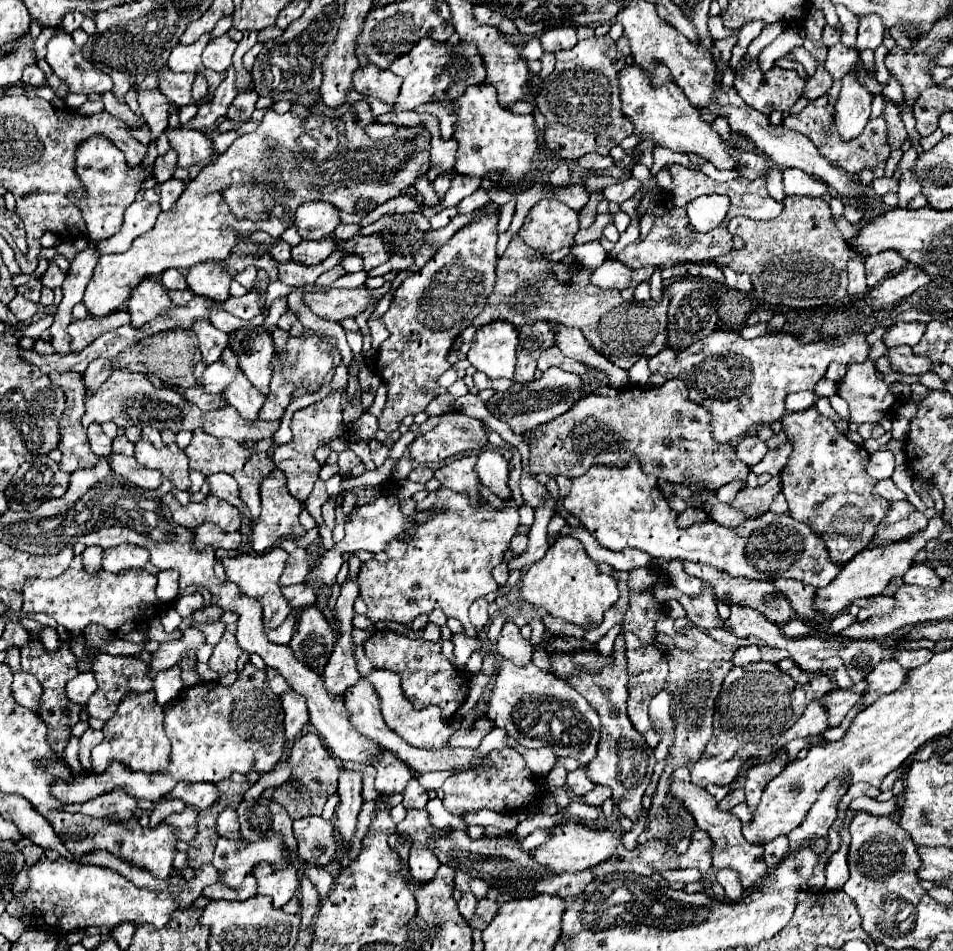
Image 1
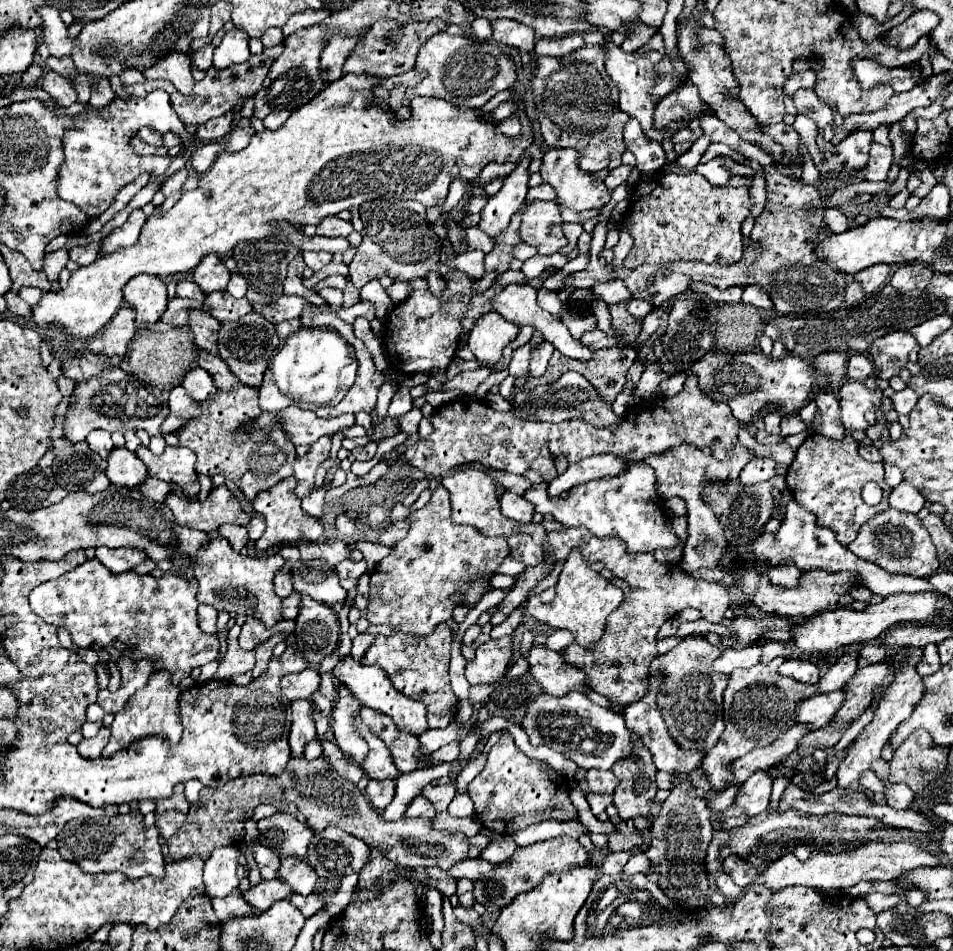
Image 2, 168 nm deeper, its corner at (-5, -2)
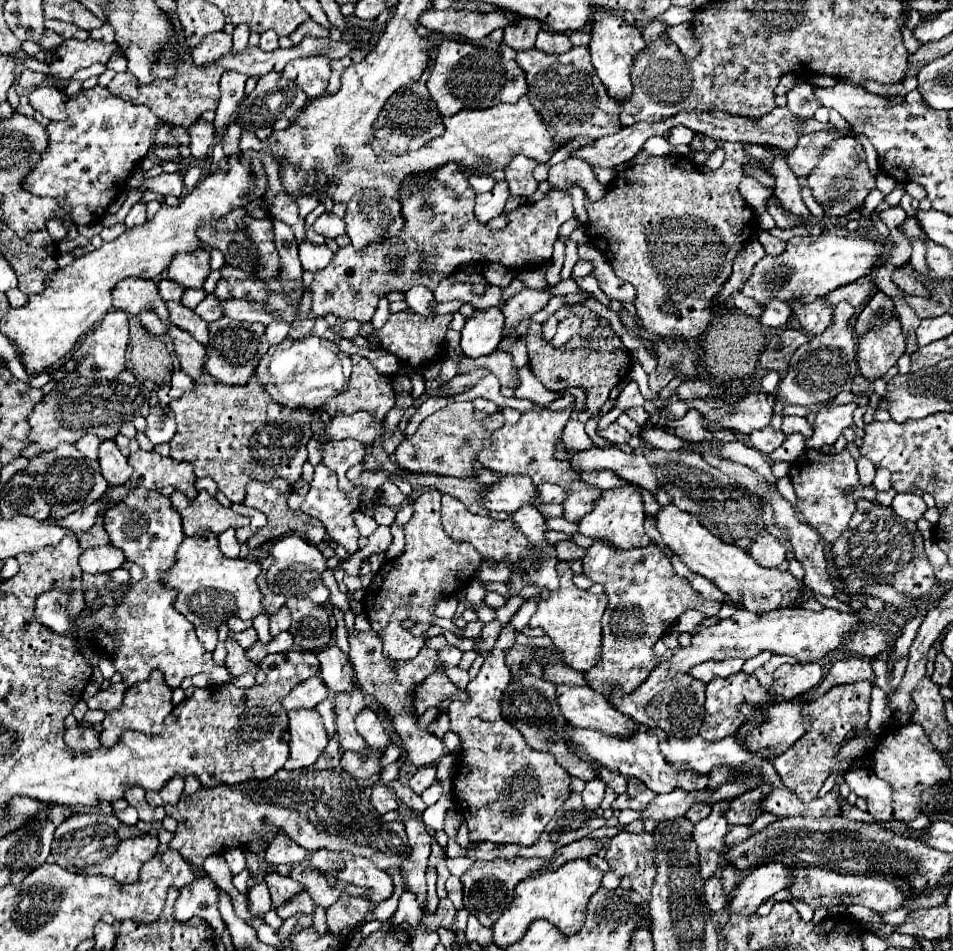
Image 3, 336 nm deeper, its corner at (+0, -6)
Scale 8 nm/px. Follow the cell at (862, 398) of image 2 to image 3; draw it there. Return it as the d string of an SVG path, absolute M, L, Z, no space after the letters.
M855 403L847 405L831 405L817 413L813 423L813 435L805 441L805 449L819 451L823 445L833 445L843 429L851 427L853 411L857 409Z

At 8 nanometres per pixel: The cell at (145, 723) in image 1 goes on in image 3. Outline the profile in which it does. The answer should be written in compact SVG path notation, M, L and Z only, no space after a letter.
M153 671L149 675L149 679L131 685L125 691L123 703L119 709L109 711L103 719L103 733L101 733L101 743L105 747L111 747L117 743L117 739L121 737L123 731L131 729L131 731L141 731L145 735L159 735L163 731L163 719L173 711L171 705L171 689L167 689L167 683L163 681L163 673L161 671Z

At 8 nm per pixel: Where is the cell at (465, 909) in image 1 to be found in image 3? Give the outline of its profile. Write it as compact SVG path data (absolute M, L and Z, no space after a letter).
M449 877L445 883L447 889L447 897L453 901L455 909L463 909L463 885L459 881L459 877Z

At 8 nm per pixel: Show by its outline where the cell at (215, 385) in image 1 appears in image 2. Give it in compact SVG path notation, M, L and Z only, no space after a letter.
M196 367L192 369L184 381L182 381L182 387L188 391L188 395L192 395L192 399L196 401L206 401L206 399L212 399L216 395L216 385L214 385L214 379L208 371L204 371L202 367Z

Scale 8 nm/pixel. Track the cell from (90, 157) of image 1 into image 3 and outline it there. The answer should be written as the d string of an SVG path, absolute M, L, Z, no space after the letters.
M101 85L79 91L67 101L67 119L47 125L49 145L37 167L25 175L23 189L37 197L57 199L75 225L99 221L109 203L125 191L125 181L135 163L147 155L149 139L159 123L149 107L125 103Z

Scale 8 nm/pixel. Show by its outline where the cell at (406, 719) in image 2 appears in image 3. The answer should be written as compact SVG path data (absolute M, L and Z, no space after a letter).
M331 645L331 647L317 651L317 659L319 659L319 667L321 667L321 677L331 693L351 691L351 689L359 687L359 683L355 683L351 663L349 663L347 655L341 653L339 647Z

